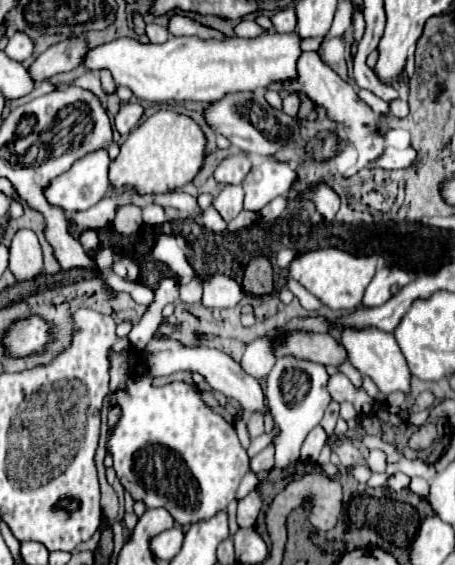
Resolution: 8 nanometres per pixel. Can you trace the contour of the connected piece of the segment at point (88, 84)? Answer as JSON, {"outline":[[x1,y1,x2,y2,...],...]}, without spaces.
{"outline":[[86,74,72,81,71,84,91,91,98,97,102,106,107,109,107,100,109,95,102,89,101,82,97,74]]}

